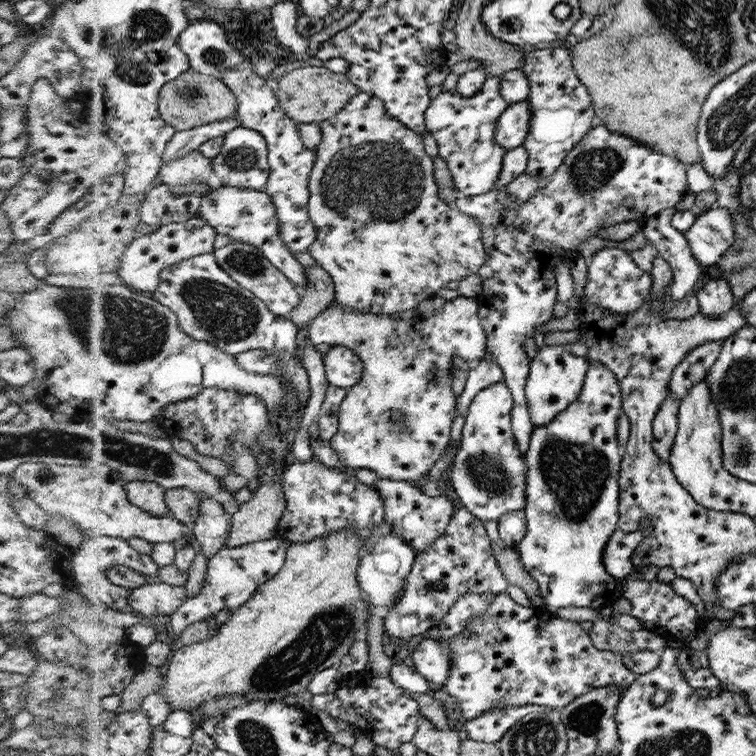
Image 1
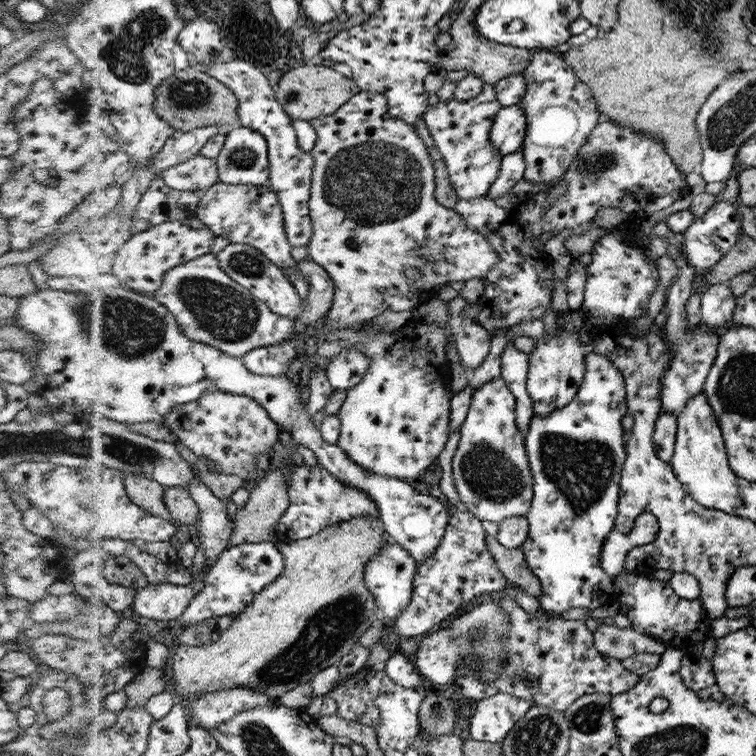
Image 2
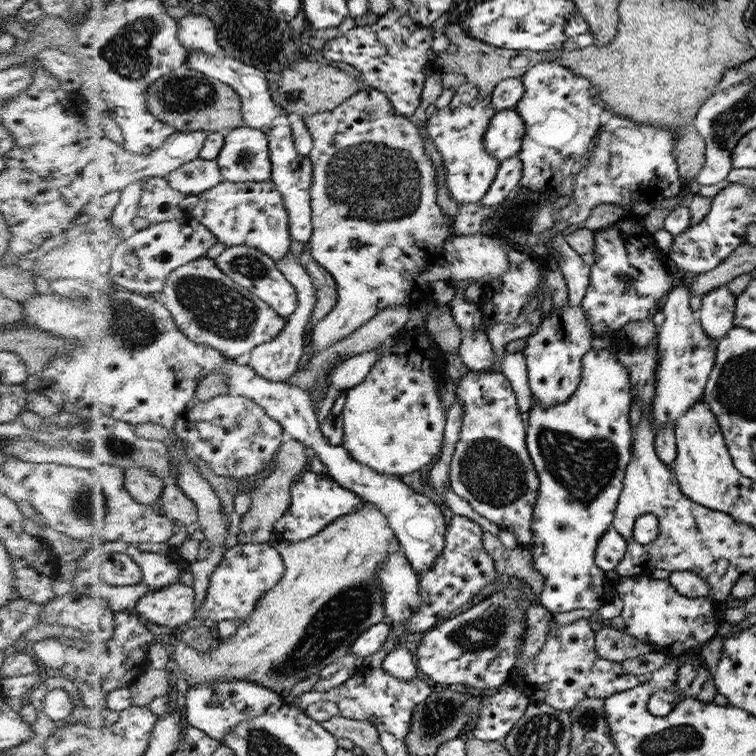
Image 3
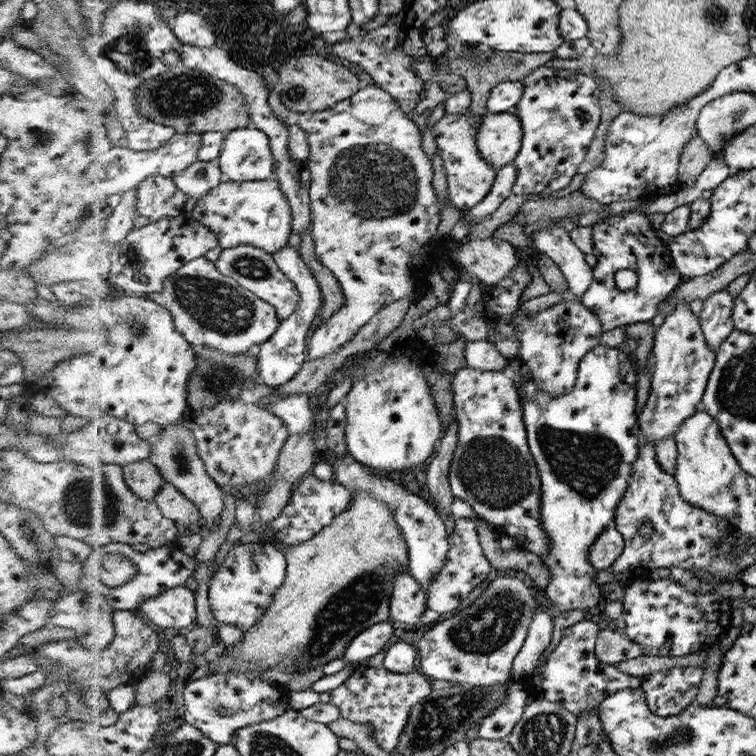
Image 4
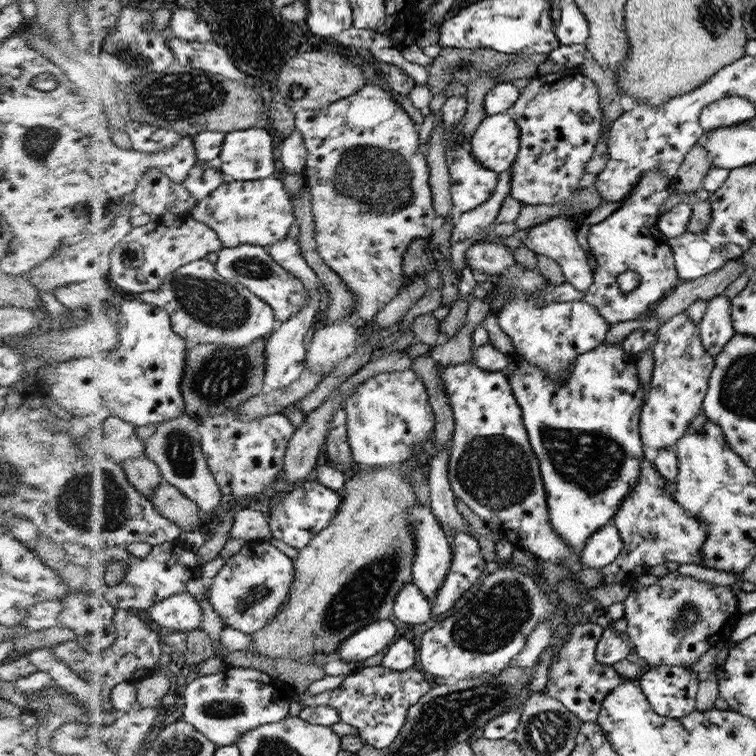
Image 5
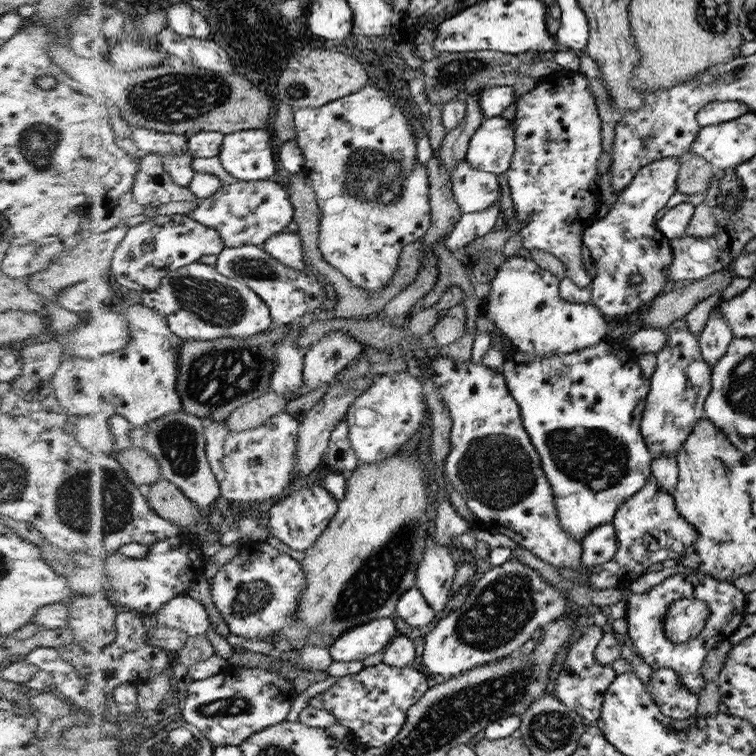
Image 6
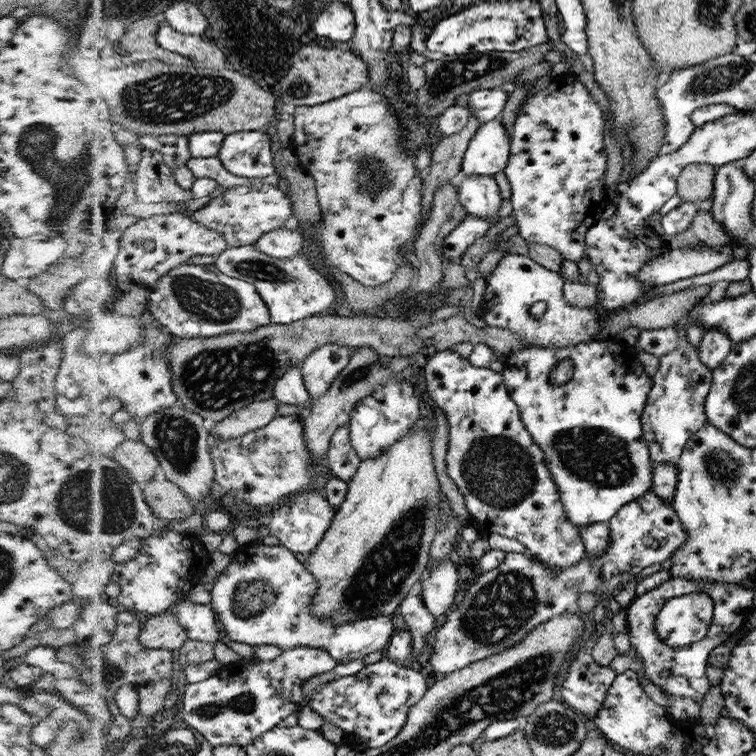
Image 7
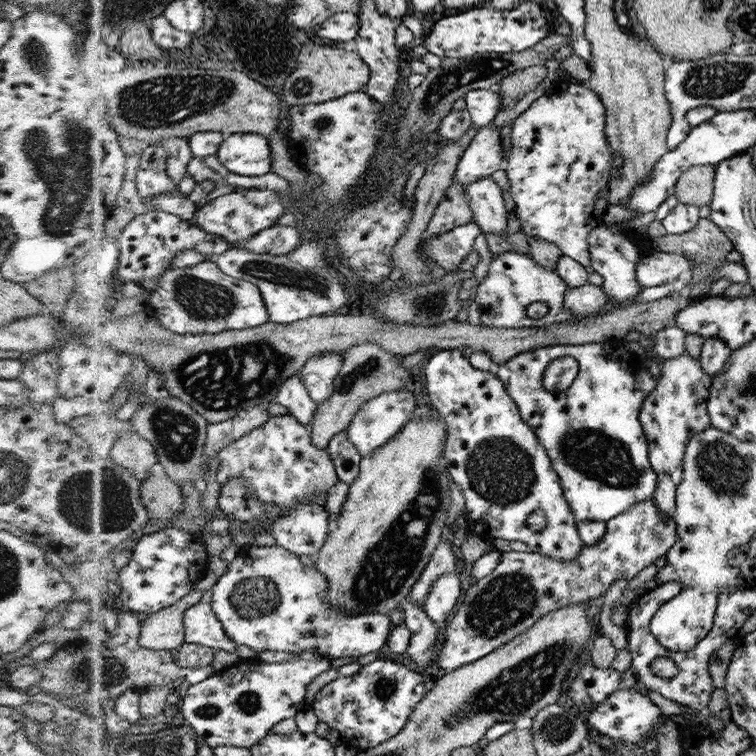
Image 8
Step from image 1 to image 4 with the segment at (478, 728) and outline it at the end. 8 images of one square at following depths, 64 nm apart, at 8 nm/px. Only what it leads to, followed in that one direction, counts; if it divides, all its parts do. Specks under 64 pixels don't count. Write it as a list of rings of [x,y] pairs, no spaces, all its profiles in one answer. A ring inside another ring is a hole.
[[[522,680],[510,684],[508,698],[488,718],[480,721],[477,736],[486,740],[506,739],[522,718],[529,693],[529,687]]]

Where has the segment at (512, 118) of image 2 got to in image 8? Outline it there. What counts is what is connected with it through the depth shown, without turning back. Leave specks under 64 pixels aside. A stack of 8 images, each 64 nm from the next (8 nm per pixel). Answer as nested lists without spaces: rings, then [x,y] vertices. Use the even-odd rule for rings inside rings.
[[[493,124],[478,129],[460,159],[454,182],[460,186],[468,185],[478,179],[490,177],[505,164],[504,146],[500,128]]]

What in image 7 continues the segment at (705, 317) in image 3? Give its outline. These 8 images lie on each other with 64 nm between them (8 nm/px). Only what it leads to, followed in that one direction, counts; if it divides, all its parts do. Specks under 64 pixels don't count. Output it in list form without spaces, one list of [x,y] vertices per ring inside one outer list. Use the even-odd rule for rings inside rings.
[[[710,327],[705,330],[697,352],[703,364],[713,371],[726,359],[732,346],[733,341],[726,332],[718,327]]]

